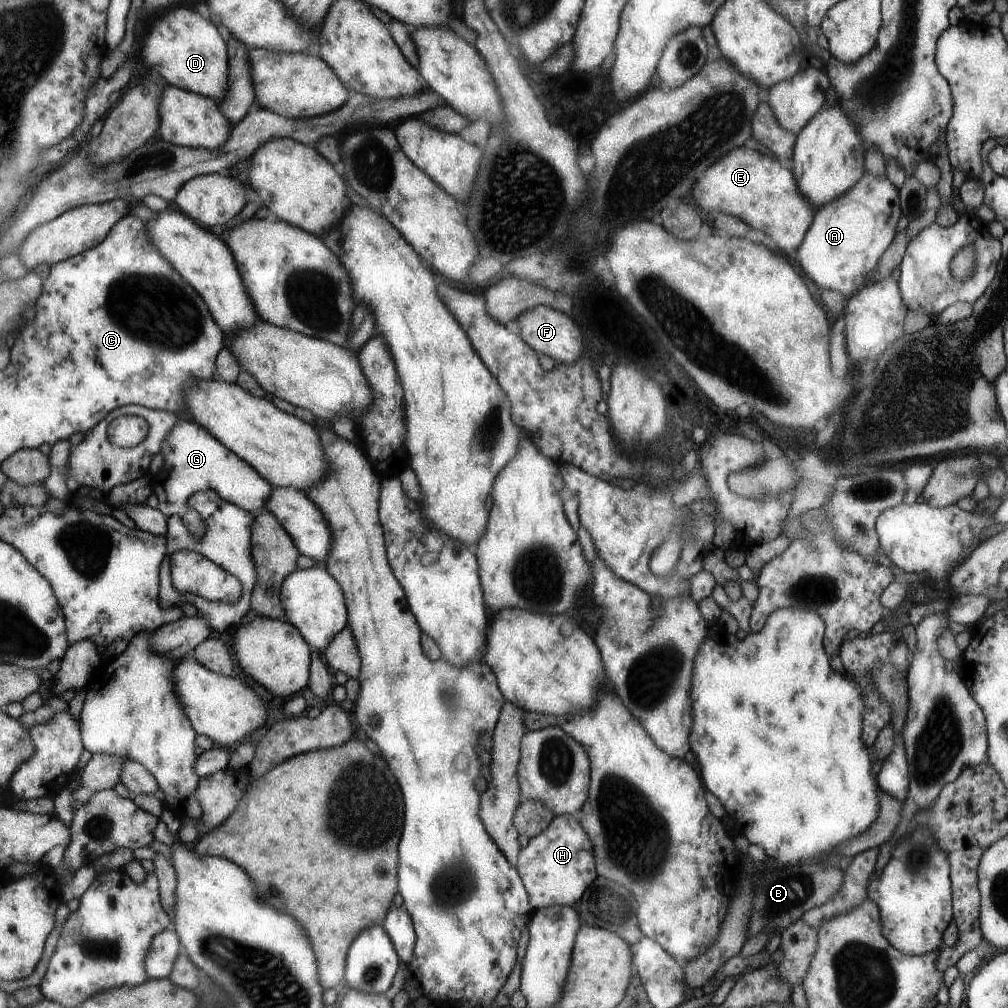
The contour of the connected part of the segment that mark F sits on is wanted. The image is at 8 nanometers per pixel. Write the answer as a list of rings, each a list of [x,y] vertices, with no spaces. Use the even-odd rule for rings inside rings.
[[[535,306],[519,314],[512,326],[521,339],[536,352],[538,356],[545,354],[553,358],[556,363],[569,365],[575,363],[575,358],[581,354],[581,338],[577,332],[577,326],[561,312],[547,306]]]

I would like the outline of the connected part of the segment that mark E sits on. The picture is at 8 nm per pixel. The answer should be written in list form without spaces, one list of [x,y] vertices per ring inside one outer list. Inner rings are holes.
[[[752,144],[741,146],[733,154],[725,154],[725,158],[721,158],[721,162],[715,162],[713,166],[709,166],[709,170],[701,176],[701,182],[697,182],[697,186],[693,186],[691,196],[707,212],[714,210],[735,216],[747,226],[763,231],[765,236],[775,243],[779,252],[791,257],[804,242],[805,234],[816,214],[816,207],[801,194],[798,180],[793,172],[781,166],[781,162],[776,157],[759,154]]]

